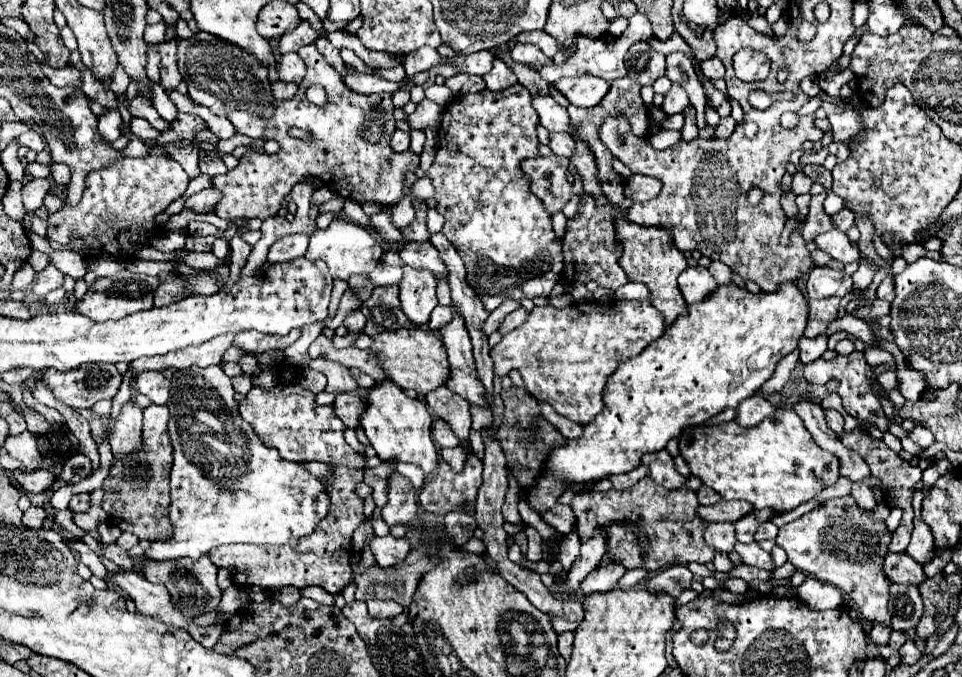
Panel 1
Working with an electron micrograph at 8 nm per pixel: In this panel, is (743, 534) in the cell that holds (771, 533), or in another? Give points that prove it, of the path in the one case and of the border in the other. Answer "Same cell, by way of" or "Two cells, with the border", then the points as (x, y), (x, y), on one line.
Two cells, with the border (754, 540), (757, 527), (759, 527), (759, 525), (762, 525), (763, 523), (772, 521)

